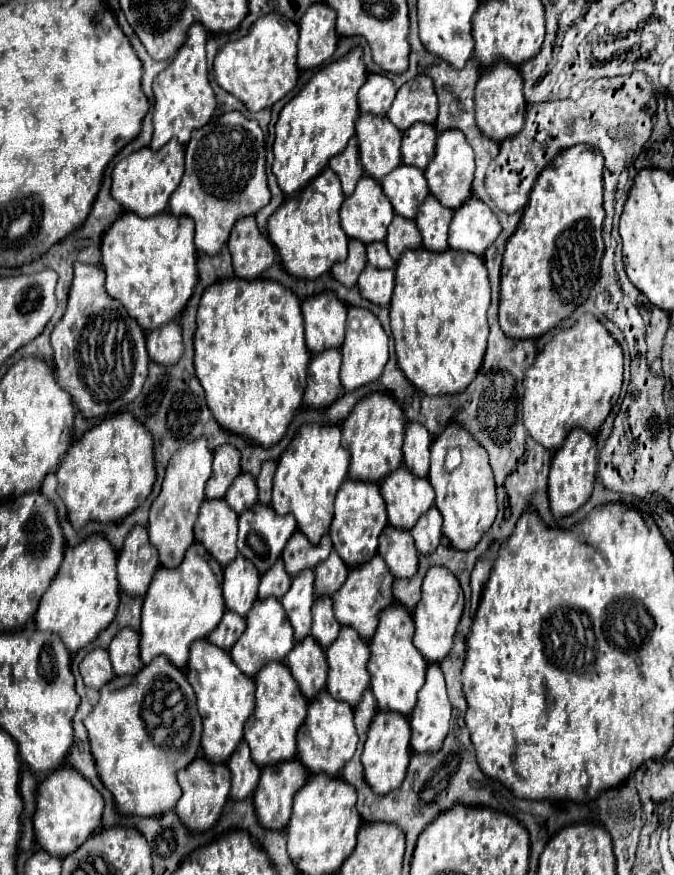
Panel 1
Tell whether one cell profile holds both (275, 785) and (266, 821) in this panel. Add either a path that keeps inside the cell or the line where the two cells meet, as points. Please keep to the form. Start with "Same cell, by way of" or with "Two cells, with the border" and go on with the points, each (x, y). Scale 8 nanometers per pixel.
Same cell, by way of (275, 803)

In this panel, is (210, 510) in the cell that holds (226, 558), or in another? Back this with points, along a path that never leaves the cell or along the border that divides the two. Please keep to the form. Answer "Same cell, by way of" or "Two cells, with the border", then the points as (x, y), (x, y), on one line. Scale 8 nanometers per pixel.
Same cell, by way of (232, 552), (214, 534)

